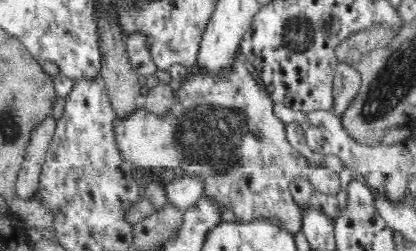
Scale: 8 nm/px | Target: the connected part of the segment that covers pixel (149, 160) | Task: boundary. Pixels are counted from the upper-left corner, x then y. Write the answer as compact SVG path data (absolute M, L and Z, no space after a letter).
M237 52L237 60L235 60L233 68L231 68L227 74L223 74L223 76L198 74L187 79L185 82L182 82L179 90L176 91L175 106L172 107L170 114L167 117L159 119L155 117L155 115L147 113L144 108L140 107L137 108L135 113L123 123L119 123L119 121L116 120L114 127L116 140L118 141L118 146L121 148L124 160L131 163L138 172L158 165L162 167L174 167L180 174L199 175L203 180L206 195L219 200L220 204L223 204L227 209L231 209L235 215L236 222L248 223L254 218L273 217L273 219L281 219L281 221L283 221L283 225L285 225L289 231L297 233L302 228L302 216L298 204L294 202L293 192L289 192L289 184L294 182L297 178L309 175L312 165L309 158L305 158L305 156L298 154L293 149L293 146L288 142L286 136L286 124L284 124L282 120L275 115L275 102L271 100L267 91L259 88L259 84L255 82L255 78L251 76L249 70L245 67L244 62L245 57L243 57L240 52Z

